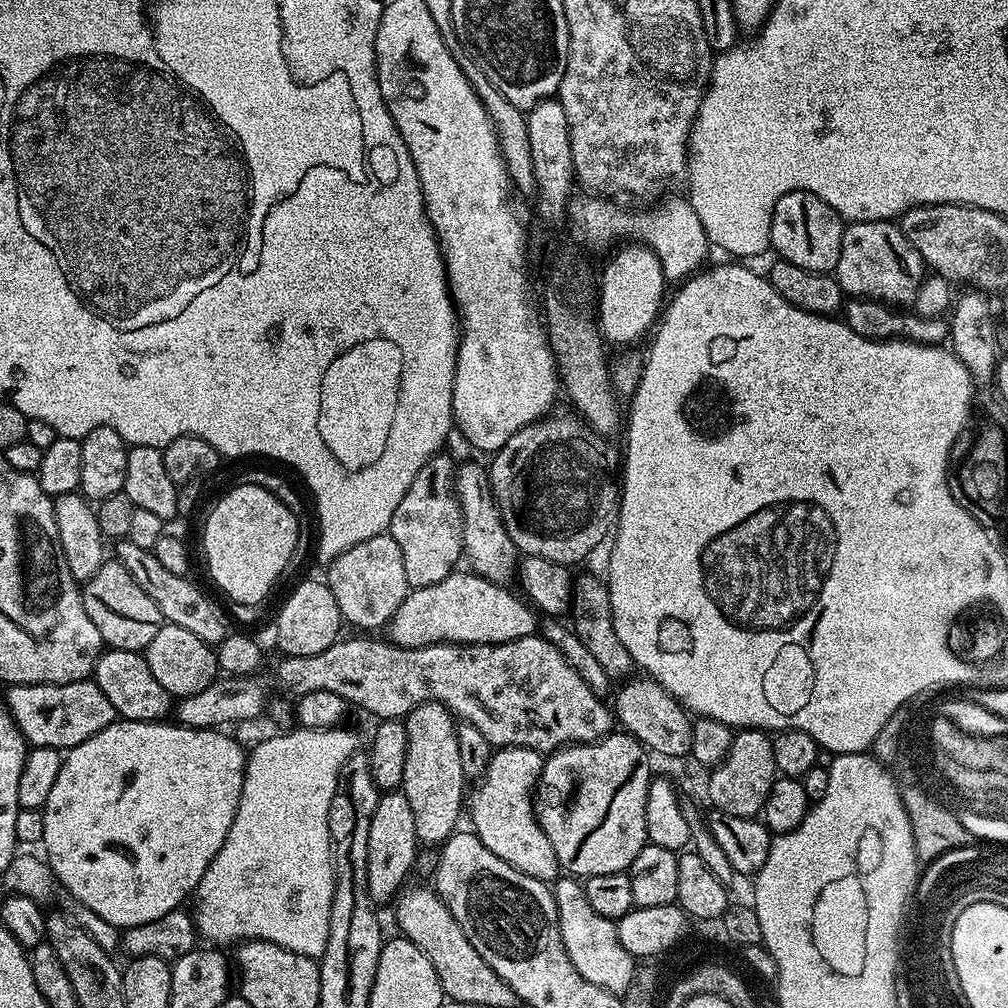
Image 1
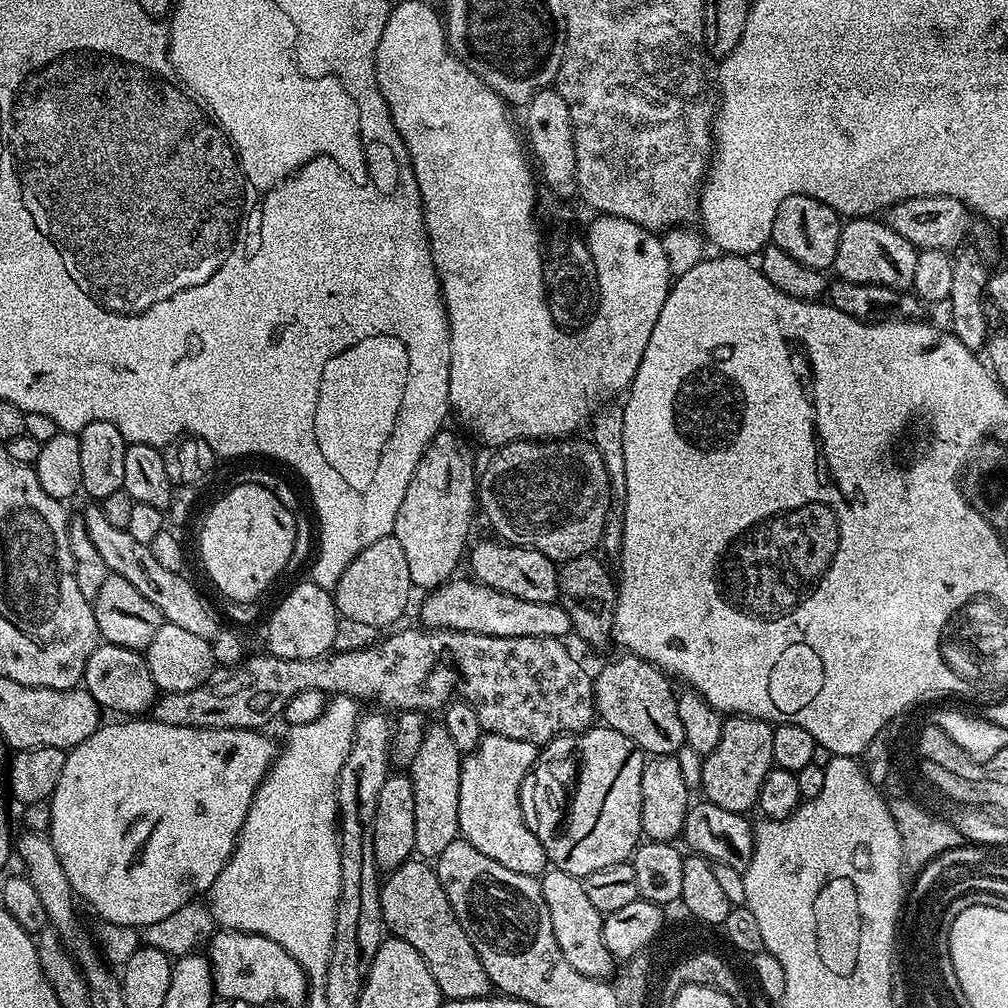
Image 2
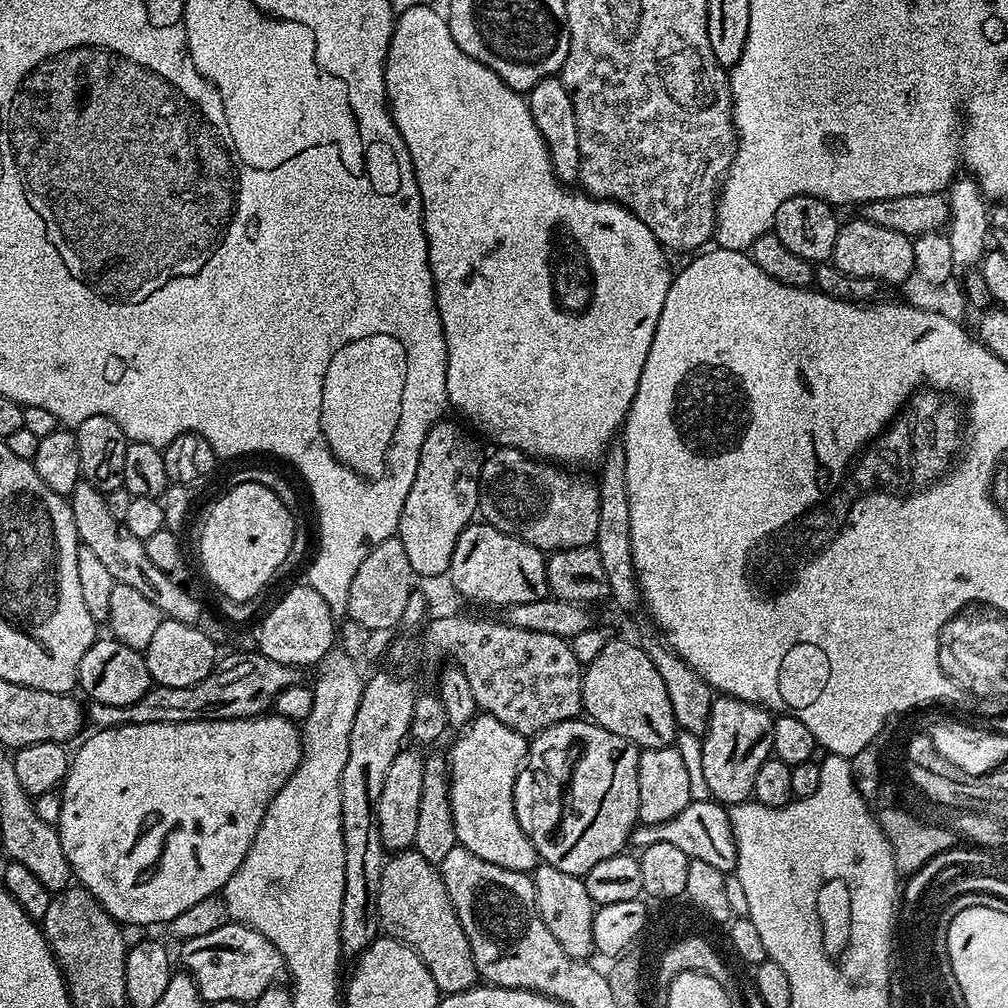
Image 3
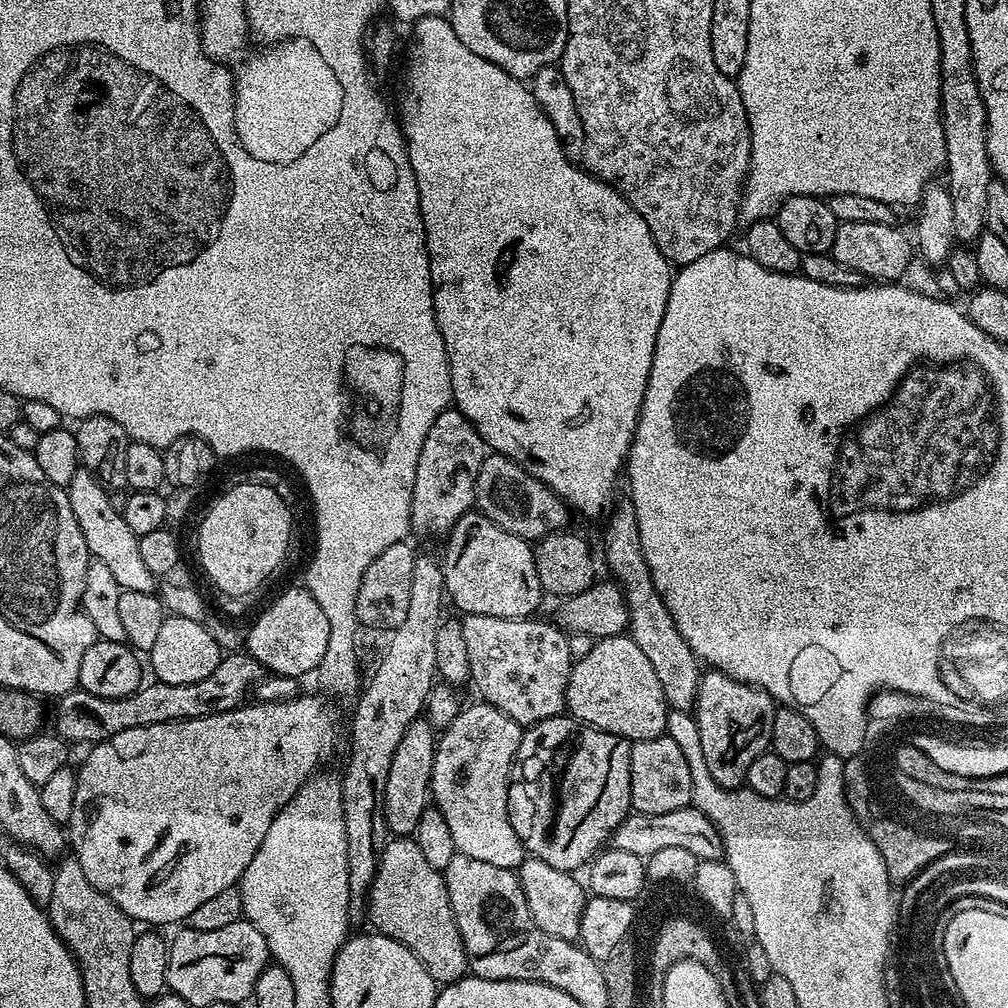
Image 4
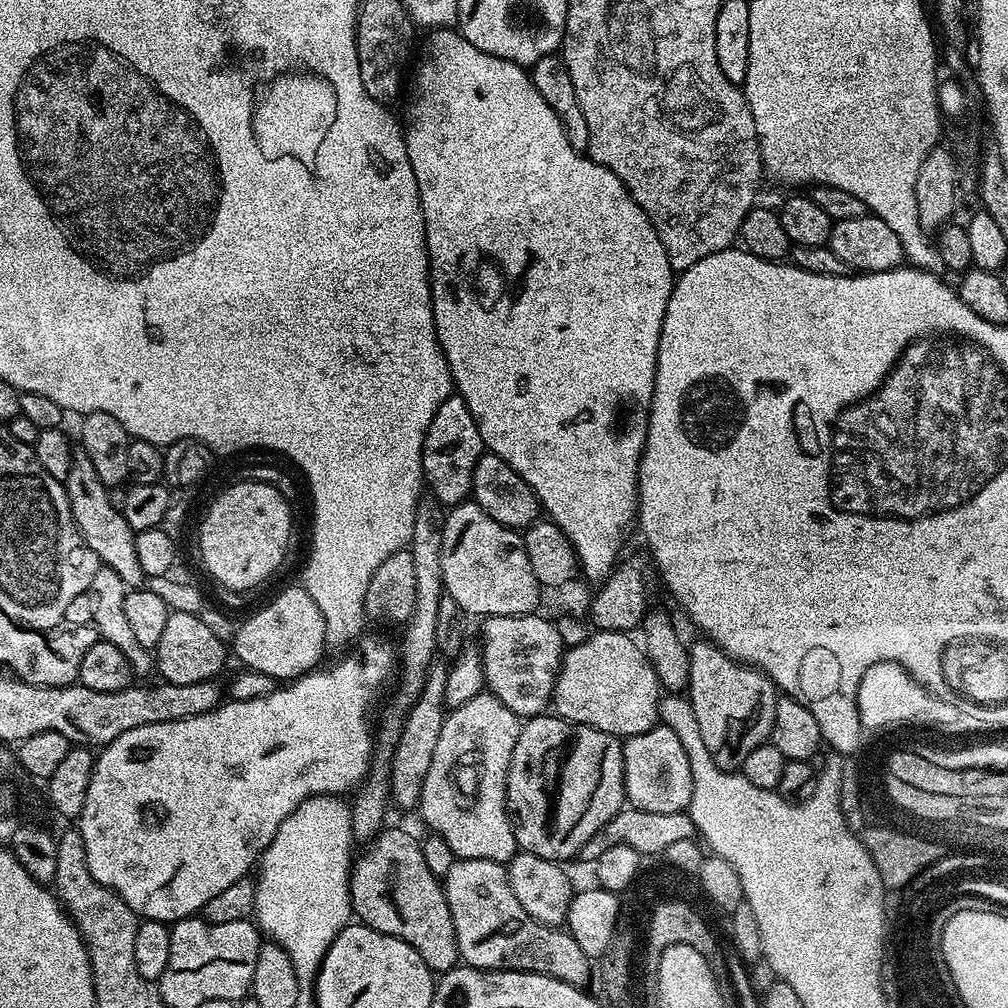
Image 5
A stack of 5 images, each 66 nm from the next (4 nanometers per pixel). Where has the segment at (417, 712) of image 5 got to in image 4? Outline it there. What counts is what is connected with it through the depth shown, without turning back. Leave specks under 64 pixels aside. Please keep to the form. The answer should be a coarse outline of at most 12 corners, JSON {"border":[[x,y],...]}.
{"border":[[410,722],[386,774],[384,822],[411,837],[430,806],[437,729]]}

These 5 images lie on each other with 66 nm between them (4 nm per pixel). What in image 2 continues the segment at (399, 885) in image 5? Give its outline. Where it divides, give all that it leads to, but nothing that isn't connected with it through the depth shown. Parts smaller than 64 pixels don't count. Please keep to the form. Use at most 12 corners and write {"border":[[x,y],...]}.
{"border":[[435,867],[380,885],[384,927],[410,942],[445,1001],[493,991]]}

